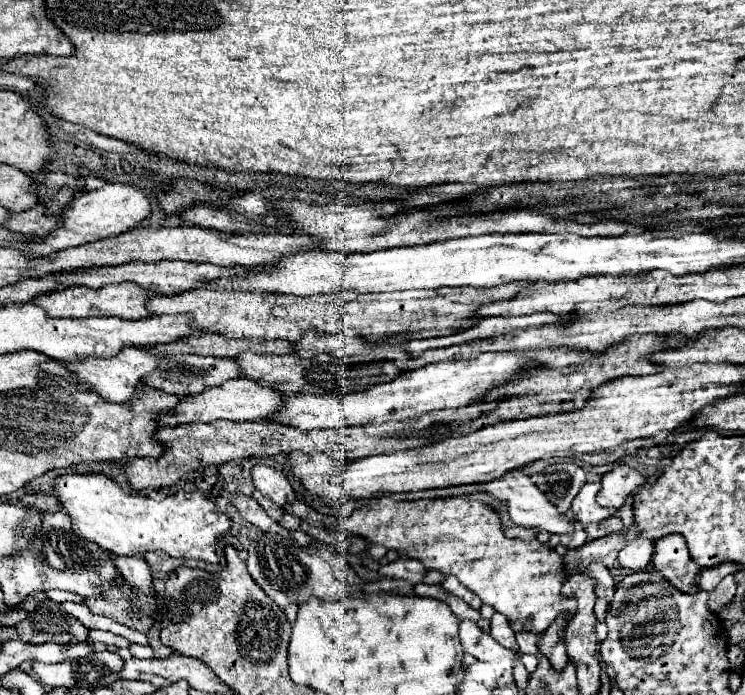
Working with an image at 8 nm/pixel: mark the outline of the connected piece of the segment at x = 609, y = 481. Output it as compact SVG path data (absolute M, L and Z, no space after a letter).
M617 464L611 472L603 474L601 490L597 494L597 504L605 508L621 508L629 494L635 492L645 482L645 478L627 464Z

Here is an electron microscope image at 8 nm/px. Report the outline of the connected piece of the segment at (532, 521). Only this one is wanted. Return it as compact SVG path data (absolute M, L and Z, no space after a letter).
M513 470L511 474L505 474L503 478L497 478L495 482L487 482L479 490L487 490L491 492L493 498L507 502L509 516L519 526L527 526L527 528L533 526L537 530L547 530L549 534L573 534L575 532L575 522L567 514L561 514L557 506L553 506L547 500L547 496L529 480L529 476L525 476L519 470Z

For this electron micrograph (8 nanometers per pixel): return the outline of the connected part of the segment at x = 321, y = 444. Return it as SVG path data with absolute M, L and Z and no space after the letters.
M219 420L211 424L183 424L183 426L173 426L173 428L161 428L155 438L163 442L165 454L161 458L133 458L125 464L125 476L135 490L145 490L145 488L167 488L175 486L181 476L213 466L213 464L225 464L231 460L241 460L241 458L251 458L251 456L279 456L279 454L291 454L291 452L303 452L303 454L315 454L327 450L331 458L335 460L353 460L351 456L341 456L339 454L339 430L309 430L303 432L299 428L279 424L279 422L229 422L229 420Z

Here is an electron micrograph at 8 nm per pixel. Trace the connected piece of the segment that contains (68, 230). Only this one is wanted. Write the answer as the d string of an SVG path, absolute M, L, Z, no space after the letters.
M105 184L93 192L81 194L79 198L75 196L69 210L63 212L63 218L67 218L67 222L63 222L63 228L55 230L55 234L49 234L43 240L43 246L31 246L27 254L51 254L55 250L63 250L63 248L71 248L71 246L79 246L79 244L87 244L87 242L95 242L95 240L111 238L115 234L129 232L137 228L145 218L149 218L151 210L153 210L153 200L139 186Z

